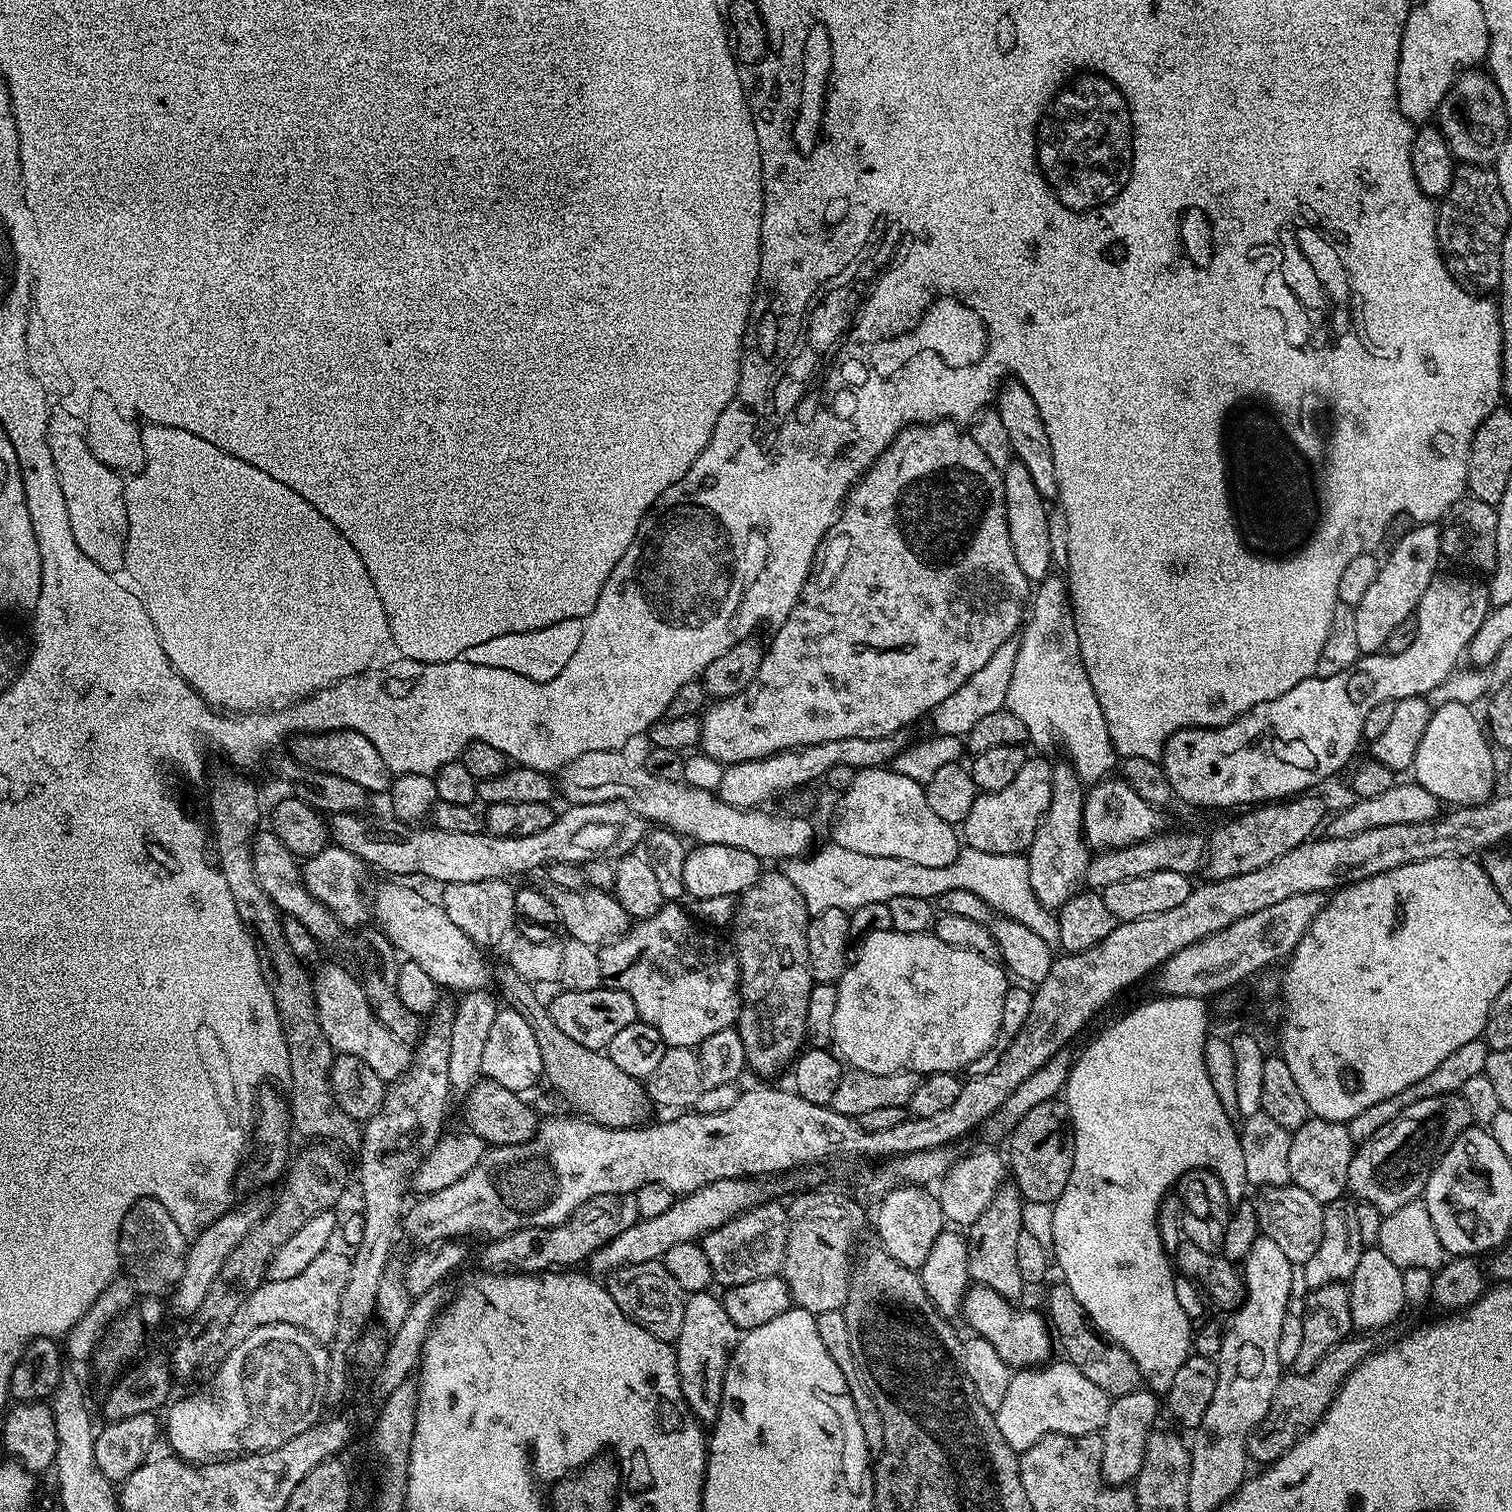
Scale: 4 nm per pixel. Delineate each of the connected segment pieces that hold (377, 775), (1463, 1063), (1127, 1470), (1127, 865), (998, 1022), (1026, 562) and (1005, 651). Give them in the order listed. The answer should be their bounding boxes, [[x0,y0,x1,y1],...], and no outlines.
[[290,730,394,794],[1347,1039,1490,1142],[1100,1386,1162,1486],[1087,832,1206,890],[831,930,1010,1074],[1003,462,1053,582],[930,638,1020,738]]

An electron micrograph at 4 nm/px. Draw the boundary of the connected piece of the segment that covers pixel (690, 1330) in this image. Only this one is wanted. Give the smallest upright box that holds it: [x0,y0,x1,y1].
[674,1290,738,1426]

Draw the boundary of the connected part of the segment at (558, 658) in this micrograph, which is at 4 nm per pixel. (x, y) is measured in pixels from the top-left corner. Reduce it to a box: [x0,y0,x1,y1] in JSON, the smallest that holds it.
[463,619,584,684]

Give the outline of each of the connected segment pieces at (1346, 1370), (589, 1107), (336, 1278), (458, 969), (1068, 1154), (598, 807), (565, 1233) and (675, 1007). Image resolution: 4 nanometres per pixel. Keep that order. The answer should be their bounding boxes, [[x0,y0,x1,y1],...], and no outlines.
[[1248,1334,1374,1466],[492,964,650,1128],[230,1246,352,1338],[370,883,490,994],[1006,1098,1074,1204],[330,800,650,886],[479,1192,641,1272],[599,902,740,1048]]

